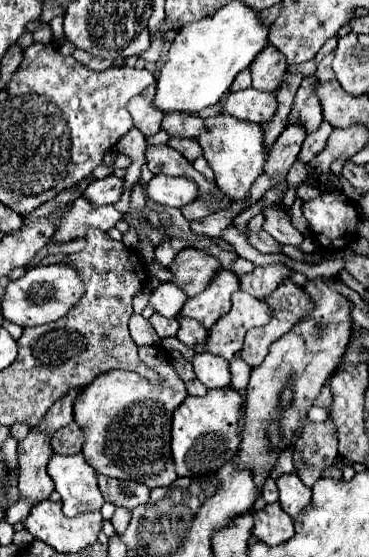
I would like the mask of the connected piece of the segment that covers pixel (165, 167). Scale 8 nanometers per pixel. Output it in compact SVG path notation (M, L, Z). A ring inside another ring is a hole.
M157 144L157 146L147 146L147 166L153 174L167 174L167 176L191 176L199 188L203 188L203 192L199 192L199 196L209 194L215 184L205 180L193 166L191 162L187 162L185 156L181 156L177 150L173 150L167 144Z

